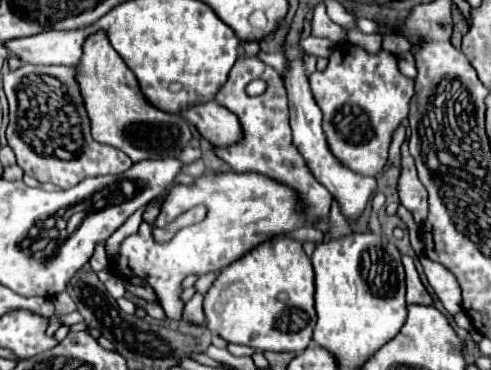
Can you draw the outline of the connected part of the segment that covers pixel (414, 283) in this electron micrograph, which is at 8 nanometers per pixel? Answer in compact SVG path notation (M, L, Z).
M403 256L403 266L407 272L407 304L421 304L421 306L431 306L433 300L429 292L425 290L423 282L419 280L419 274L415 270L415 264L409 256Z

